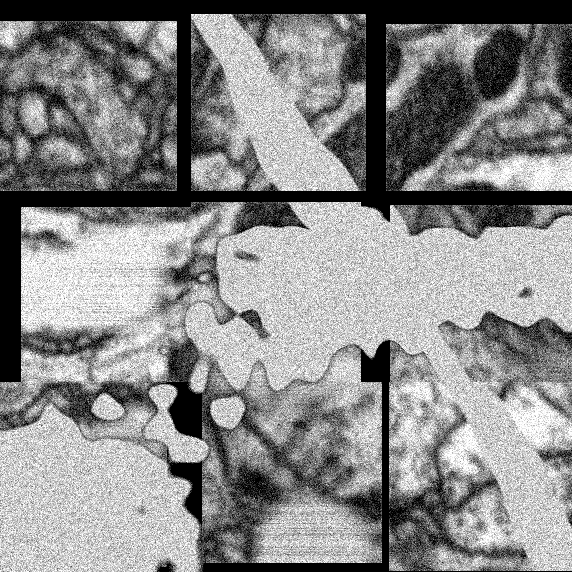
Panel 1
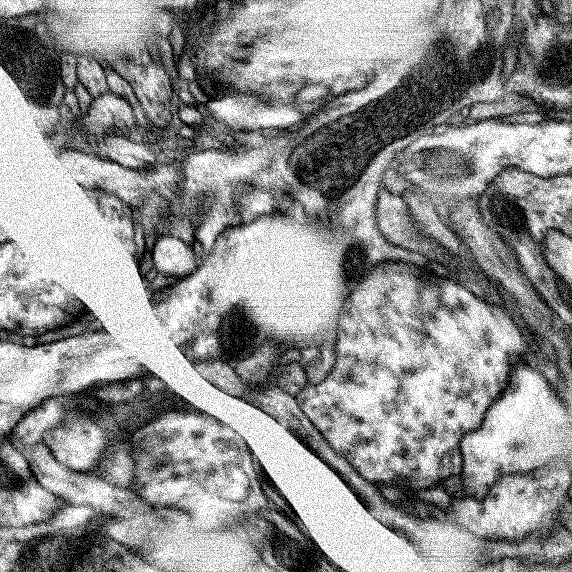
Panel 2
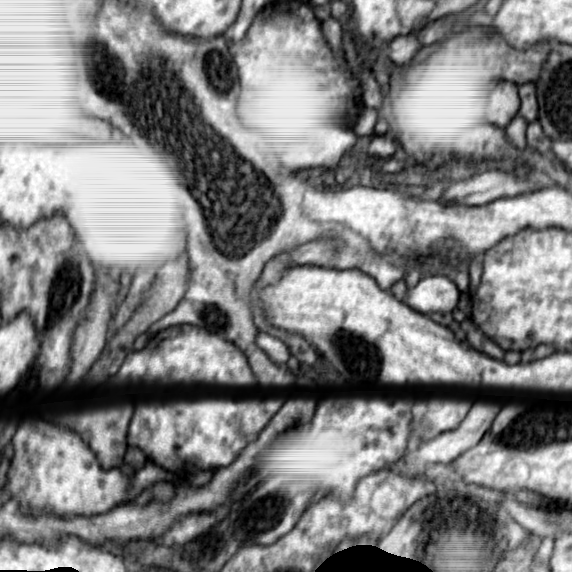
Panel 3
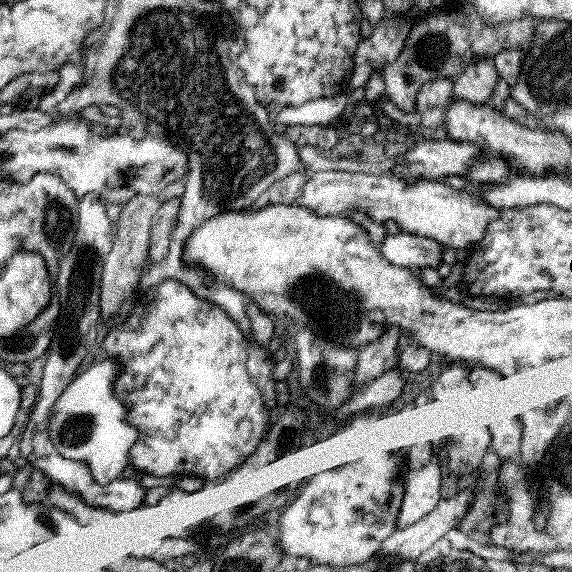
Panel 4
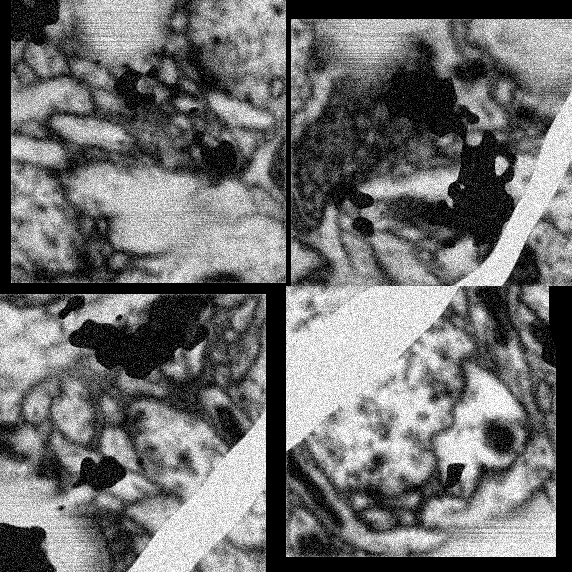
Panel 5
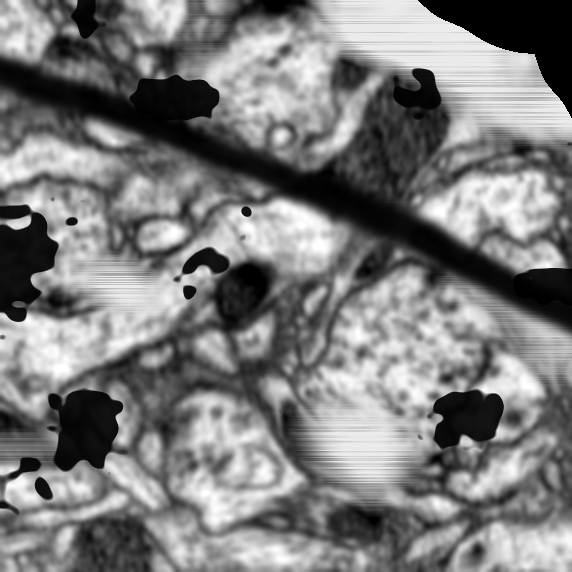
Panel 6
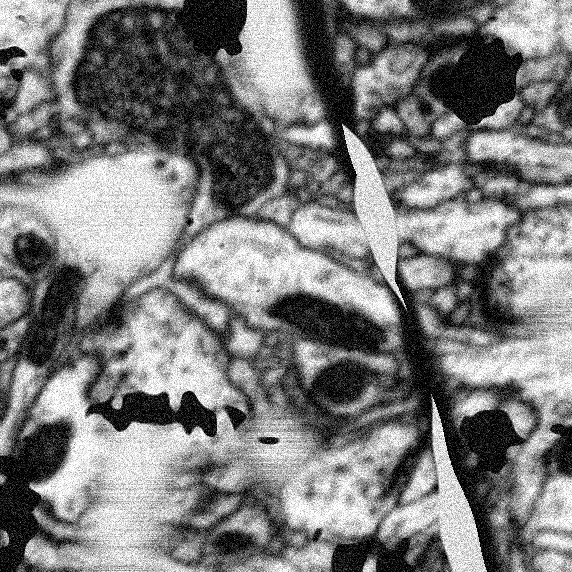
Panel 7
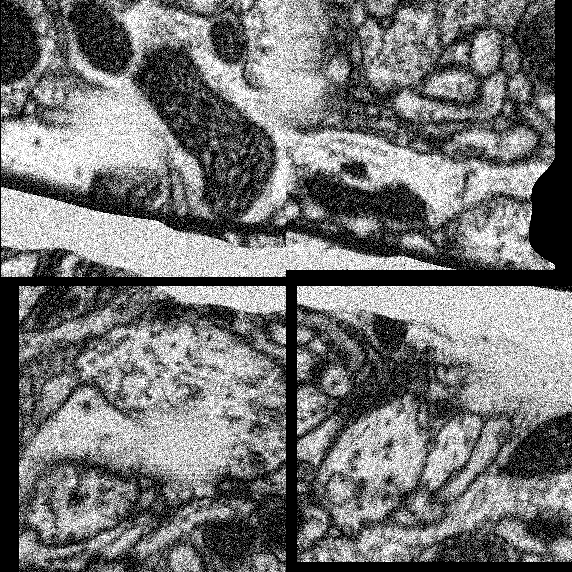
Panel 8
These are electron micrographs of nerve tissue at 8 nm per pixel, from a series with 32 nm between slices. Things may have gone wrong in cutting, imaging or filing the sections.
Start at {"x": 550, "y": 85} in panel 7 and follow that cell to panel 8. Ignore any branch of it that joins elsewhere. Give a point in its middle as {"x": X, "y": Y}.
{"x": 510, "y": 56}

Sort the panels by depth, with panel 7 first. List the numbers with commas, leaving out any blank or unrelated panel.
7, 4, 5, 6, 2, 3, 1, 8

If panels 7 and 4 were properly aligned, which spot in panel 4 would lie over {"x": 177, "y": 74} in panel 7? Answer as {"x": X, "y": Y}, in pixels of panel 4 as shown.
{"x": 196, "y": 72}

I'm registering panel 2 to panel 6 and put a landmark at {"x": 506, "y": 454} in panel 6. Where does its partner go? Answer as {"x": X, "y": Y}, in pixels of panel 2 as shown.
{"x": 518, "y": 488}

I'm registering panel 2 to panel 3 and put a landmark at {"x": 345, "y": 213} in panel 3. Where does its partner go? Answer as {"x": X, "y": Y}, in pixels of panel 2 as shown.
{"x": 227, "y": 170}

